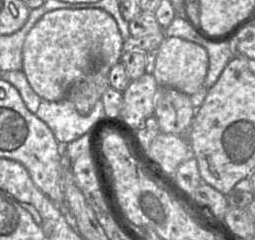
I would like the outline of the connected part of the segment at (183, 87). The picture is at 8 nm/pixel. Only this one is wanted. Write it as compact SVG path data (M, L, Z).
M166 36L155 50L151 74L159 87L170 87L192 95L203 87L208 63L207 51L201 45Z

